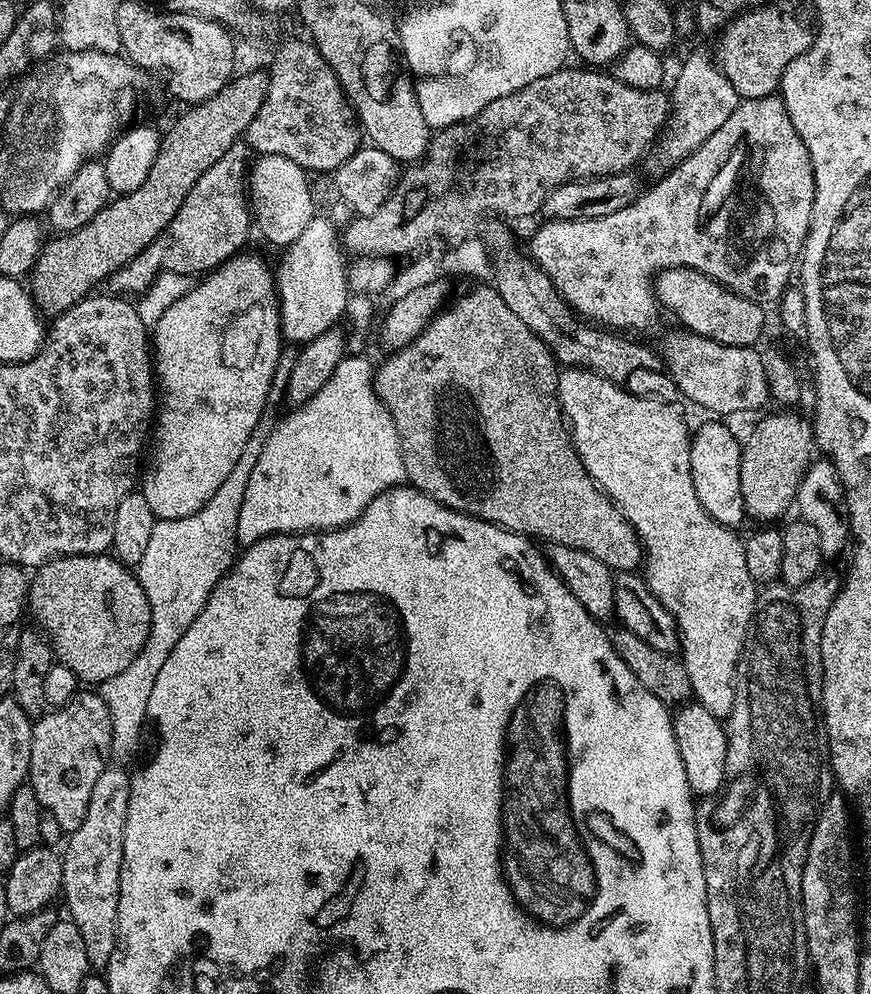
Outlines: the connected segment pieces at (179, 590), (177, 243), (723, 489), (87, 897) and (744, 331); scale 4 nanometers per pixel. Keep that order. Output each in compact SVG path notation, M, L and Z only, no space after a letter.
M269 406L264 409L258 418L258 426L254 426L252 436L246 438L246 446L242 446L242 458L234 462L234 470L230 470L226 482L218 486L214 498L186 518L157 520L150 534L150 543L146 546L146 554L142 554L142 562L135 565L136 577L140 579L142 590L150 602L150 634L134 662L98 688L100 697L106 702L106 710L110 710L110 756L116 759L113 761L124 762L120 760L130 759L139 750L140 735L144 728L146 732L150 690L154 690L154 681L158 678L158 670L162 670L162 662L170 658L170 650L178 646L178 638L190 630L190 622L198 618L214 586L232 567L238 555L238 510L242 510L242 498L250 483L250 473L258 462L258 454L262 454L262 446L266 446L278 423L274 408Z
M238 142L230 146L230 150L226 150L226 154L222 154L222 158L218 158L218 162L214 162L214 166L210 166L210 170L206 170L198 182L194 182L178 214L174 214L166 230L162 230L162 234L150 242L148 249L136 257L130 271L116 273L115 291L127 293L127 288L132 284L131 272L147 278L155 278L166 271L195 277L198 272L207 274L237 255L248 240L248 226L250 228L250 201L246 195L246 173L249 168L250 149L247 143Z
M716 423L720 424L704 424L697 432L695 429L691 433L690 474L694 478L694 494L698 494L698 502L702 502L706 514L710 514L710 518L714 518L714 522L718 522L722 527L736 530L739 529L739 524L746 520L740 478L740 450L742 444L738 436L736 440L735 434L724 425L727 423Z
M105 767L98 782L94 782L94 794L90 794L90 806L86 810L86 818L82 818L82 826L78 826L78 830L70 833L67 837L68 845L62 848L64 862L62 900L68 903L67 915L78 926L85 943L86 957L91 967L96 970L107 969L116 945L126 810L130 806L132 789L132 776L120 768L123 767Z
M665 268L654 280L657 301L664 304L695 336L710 338L726 346L750 348L764 332L764 311L755 300L747 300L692 268Z

